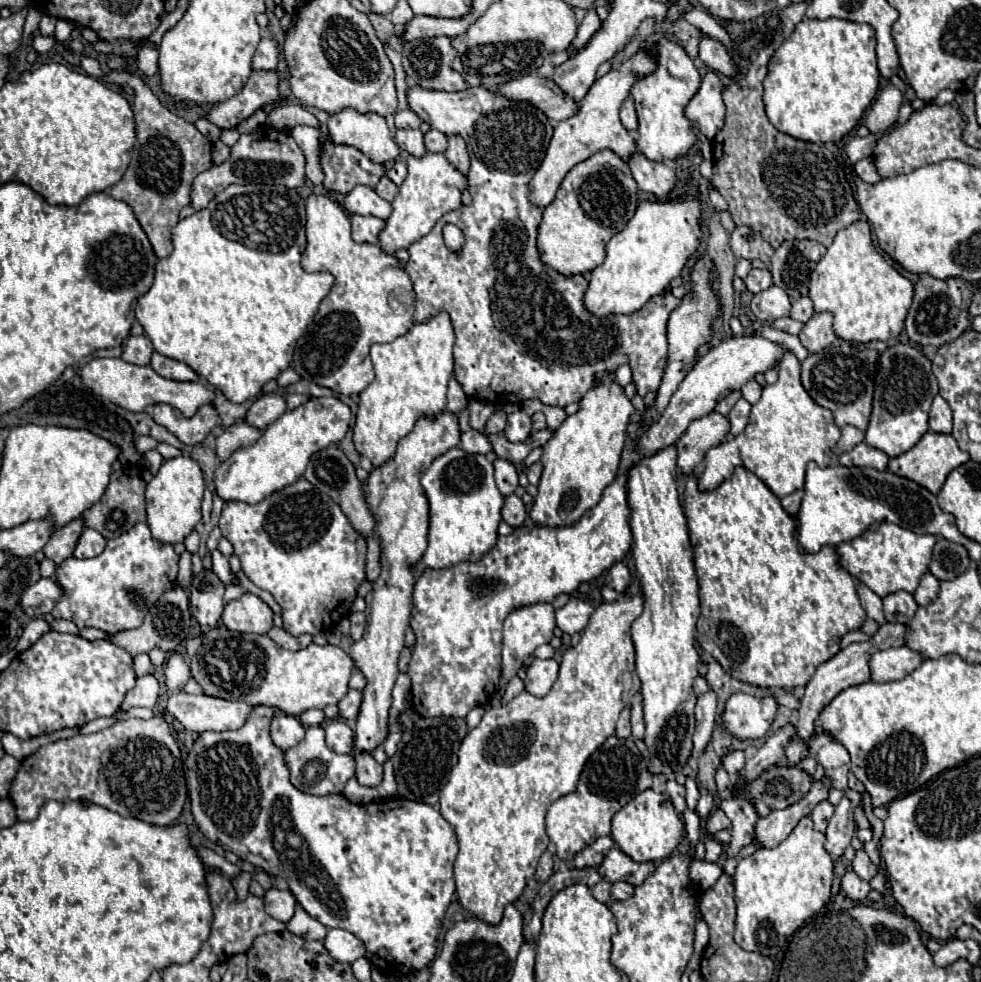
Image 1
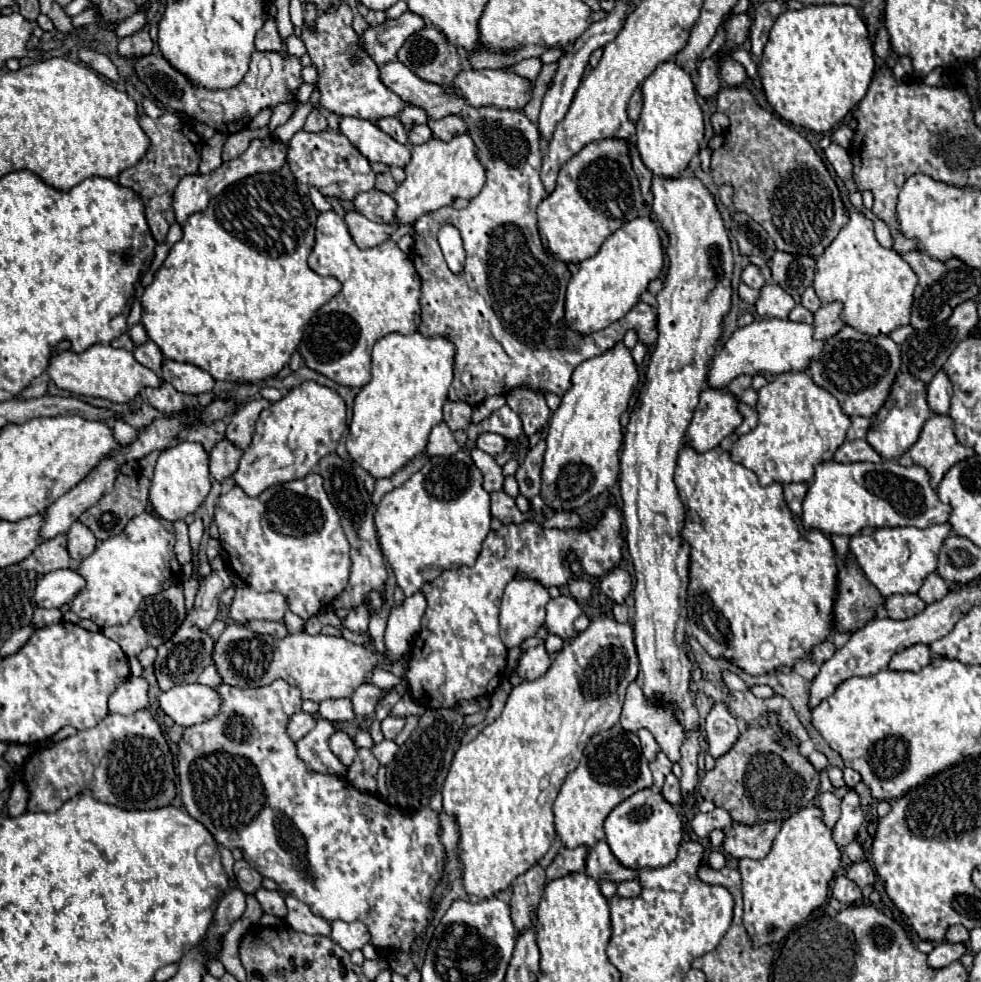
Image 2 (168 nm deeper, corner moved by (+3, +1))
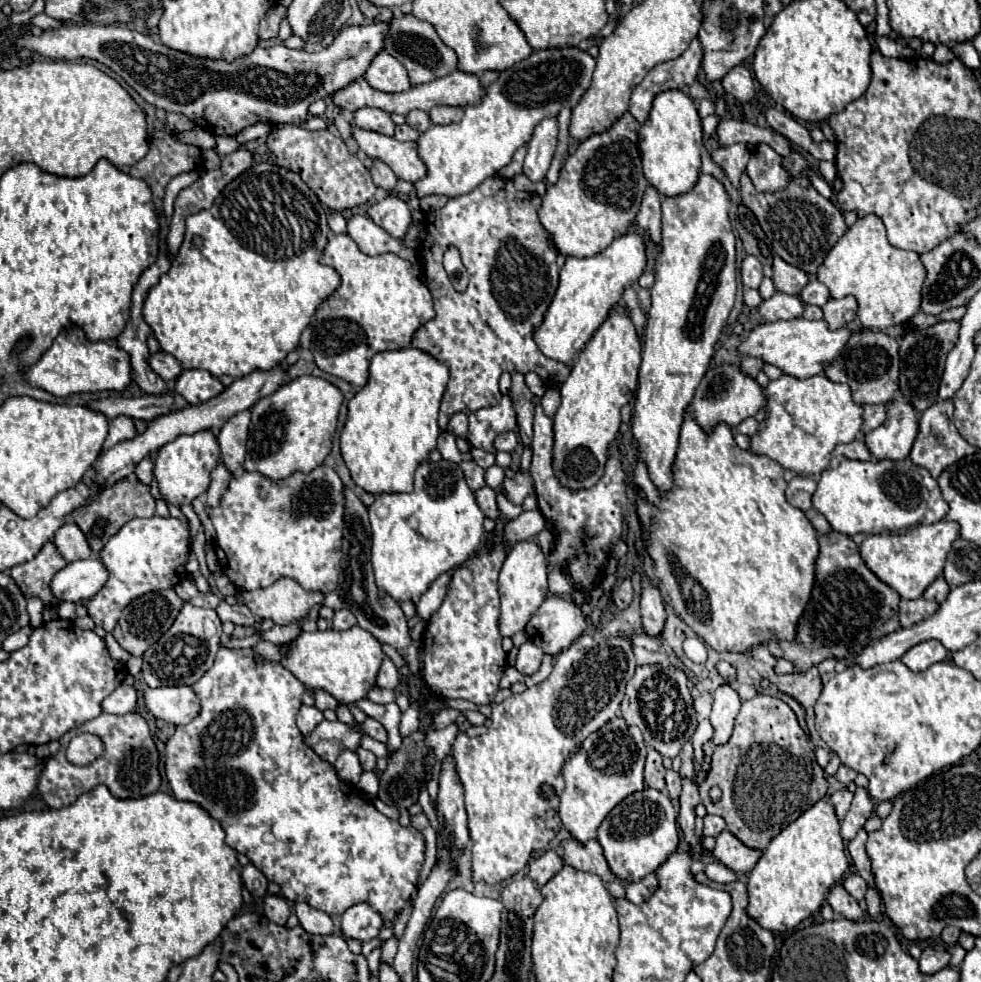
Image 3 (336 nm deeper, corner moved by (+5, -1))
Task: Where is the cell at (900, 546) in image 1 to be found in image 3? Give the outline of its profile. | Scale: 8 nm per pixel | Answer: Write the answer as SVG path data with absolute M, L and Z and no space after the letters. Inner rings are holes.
M941 520L929 526L915 526L913 530L905 534L873 534L867 536L861 546L861 558L869 566L869 570L881 578L889 588L893 588L901 598L913 600L921 598L925 588L943 572L943 564L947 558L947 552L951 550L953 540L959 536L957 522Z

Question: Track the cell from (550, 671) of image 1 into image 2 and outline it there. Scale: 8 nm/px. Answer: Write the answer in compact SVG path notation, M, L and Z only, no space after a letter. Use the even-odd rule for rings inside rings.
M539 644L539 646L529 648L529 650L525 650L521 654L521 660L519 660L519 666L517 666L517 674L523 680L537 680L539 676L543 676L547 672L549 666L551 666L549 654L547 654L545 646Z

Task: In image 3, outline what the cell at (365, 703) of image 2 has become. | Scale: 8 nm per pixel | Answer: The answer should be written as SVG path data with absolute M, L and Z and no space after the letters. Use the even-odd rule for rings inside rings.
M373 686L373 688L369 688L369 692L367 692L367 700L375 702L375 704L389 704L389 702L395 700L395 694L393 694L393 690L385 690L385 688Z

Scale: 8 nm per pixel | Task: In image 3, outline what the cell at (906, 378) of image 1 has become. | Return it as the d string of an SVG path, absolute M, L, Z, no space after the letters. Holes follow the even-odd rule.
M895 398L887 404L887 420L881 424L879 430L873 430L865 436L865 444L877 460L905 460L911 452L917 432L919 432L919 424L917 424L917 412L913 410L913 404L903 398Z

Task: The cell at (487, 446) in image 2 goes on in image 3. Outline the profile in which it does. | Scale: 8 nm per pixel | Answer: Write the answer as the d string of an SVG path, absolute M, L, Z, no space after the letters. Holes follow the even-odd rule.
M505 432L505 434L499 434L493 442L495 450L497 452L513 452L515 446L517 446L517 434L515 432Z

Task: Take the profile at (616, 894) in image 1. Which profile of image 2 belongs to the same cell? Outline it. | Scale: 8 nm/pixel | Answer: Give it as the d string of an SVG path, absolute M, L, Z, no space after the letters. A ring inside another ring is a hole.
M631 880L631 882L621 882L617 886L617 894L623 896L623 898L633 898L633 896L639 896L641 894L641 884L637 880Z

